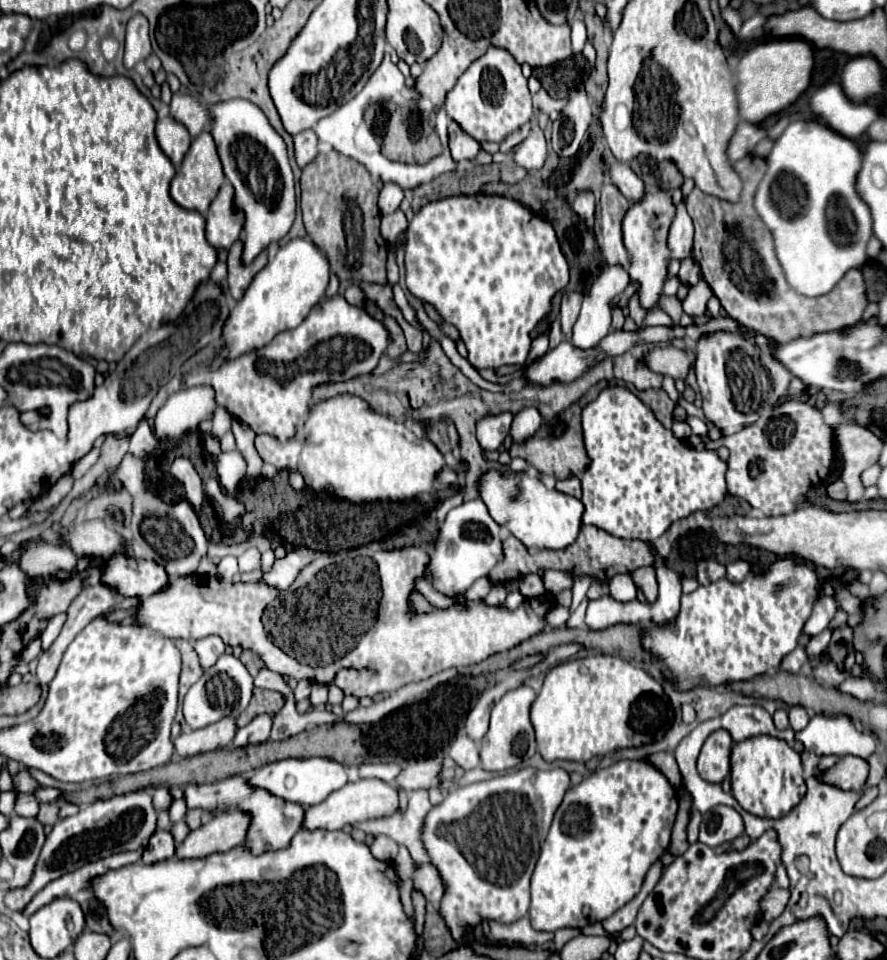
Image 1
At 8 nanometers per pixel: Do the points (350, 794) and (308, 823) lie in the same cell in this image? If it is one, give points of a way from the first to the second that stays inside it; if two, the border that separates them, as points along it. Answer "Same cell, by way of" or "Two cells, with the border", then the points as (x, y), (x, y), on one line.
Same cell, by way of (332, 815)

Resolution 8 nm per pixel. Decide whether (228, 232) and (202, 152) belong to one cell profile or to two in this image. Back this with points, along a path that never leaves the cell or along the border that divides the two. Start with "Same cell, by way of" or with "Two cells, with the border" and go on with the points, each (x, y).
Two cells, with the border (204, 216), (225, 179)

